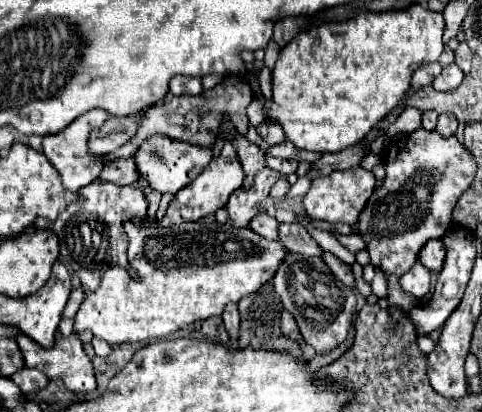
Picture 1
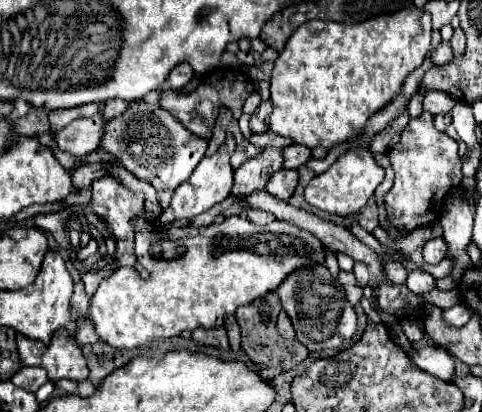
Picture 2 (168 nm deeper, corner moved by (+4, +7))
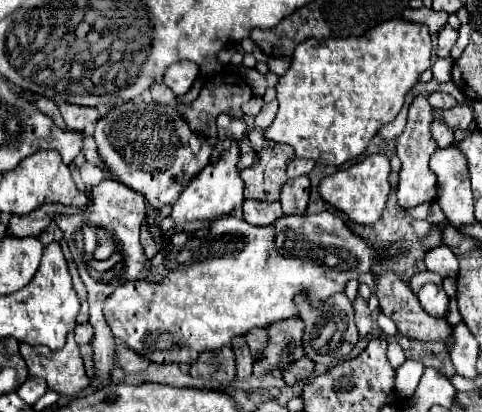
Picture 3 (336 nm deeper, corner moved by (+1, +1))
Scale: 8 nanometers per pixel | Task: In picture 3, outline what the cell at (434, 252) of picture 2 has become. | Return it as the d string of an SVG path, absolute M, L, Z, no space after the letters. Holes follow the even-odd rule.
M436 246L426 252L426 268L430 272L440 274L442 278L456 278L458 276L458 258L448 246Z

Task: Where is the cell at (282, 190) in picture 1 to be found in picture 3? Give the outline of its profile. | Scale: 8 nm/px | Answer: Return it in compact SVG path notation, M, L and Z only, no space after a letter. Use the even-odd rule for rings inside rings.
M300 176L294 180L288 180L282 188L280 204L284 214L304 214L310 200L310 180L308 176Z

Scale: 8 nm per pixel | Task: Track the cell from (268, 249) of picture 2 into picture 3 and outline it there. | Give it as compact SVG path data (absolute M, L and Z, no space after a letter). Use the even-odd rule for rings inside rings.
M322 212L322 214L314 214L314 216L308 216L308 214L302 214L302 216L282 216L278 218L272 226L252 226L248 222L244 222L242 218L236 218L236 216L224 216L216 222L212 222L206 238L198 240L198 238L192 238L190 244L186 244L184 248L172 248L172 246L164 246L154 258L152 258L152 270L162 274L164 280L159 283L151 283L143 279L126 282L116 288L116 290L110 295L110 298L104 302L104 316L106 316L106 322L114 334L116 340L128 344L132 350L136 350L140 356L144 356L146 360L150 362L156 362L156 364L190 364L190 362L196 362L196 358L202 354L202 352L216 352L224 346L230 346L232 344L232 338L236 336L244 336L248 334L252 328L270 328L274 322L280 322L280 320L288 320L288 318L296 318L298 316L298 310L296 310L296 304L294 304L294 296L298 294L304 294L308 296L308 302L312 302L312 306L320 306L320 302L326 302L326 298L338 294L338 292L344 292L346 284L354 278L358 278L360 274L366 274L366 272L372 272L374 266L390 260L390 258L396 258L400 256L402 252L406 252L406 242L404 240L398 240L386 248L374 248L370 246L364 238L356 236L340 216L332 214L332 212Z

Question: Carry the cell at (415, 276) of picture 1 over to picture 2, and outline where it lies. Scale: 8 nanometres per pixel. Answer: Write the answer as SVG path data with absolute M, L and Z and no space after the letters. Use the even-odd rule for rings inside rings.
M415 268L413 272L409 272L407 276L407 288L413 292L413 294L423 294L423 292L429 292L431 288L435 288L435 278L421 270L421 268Z

